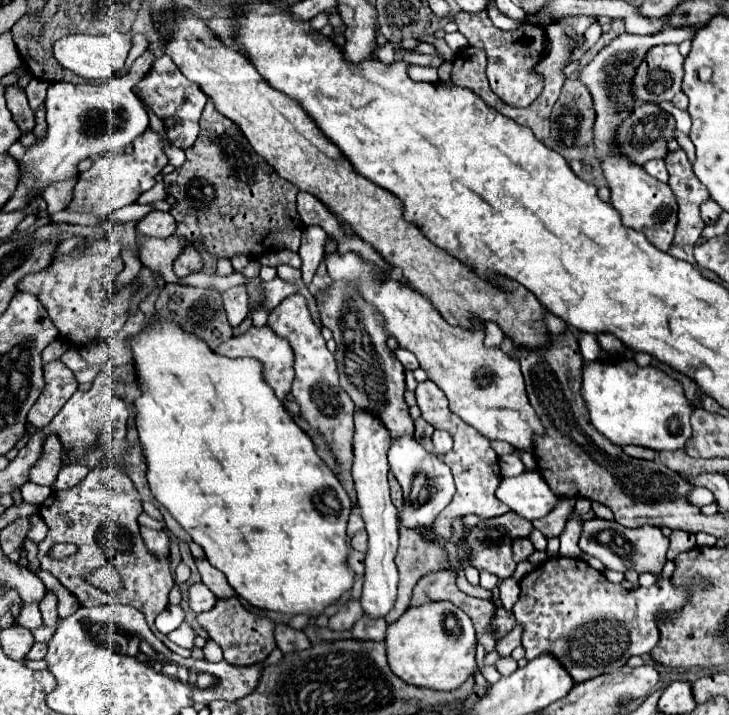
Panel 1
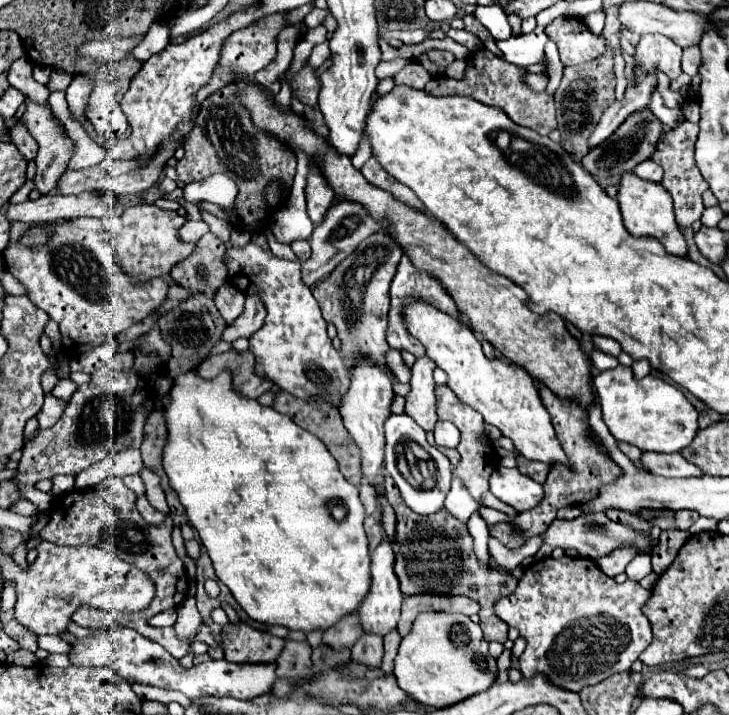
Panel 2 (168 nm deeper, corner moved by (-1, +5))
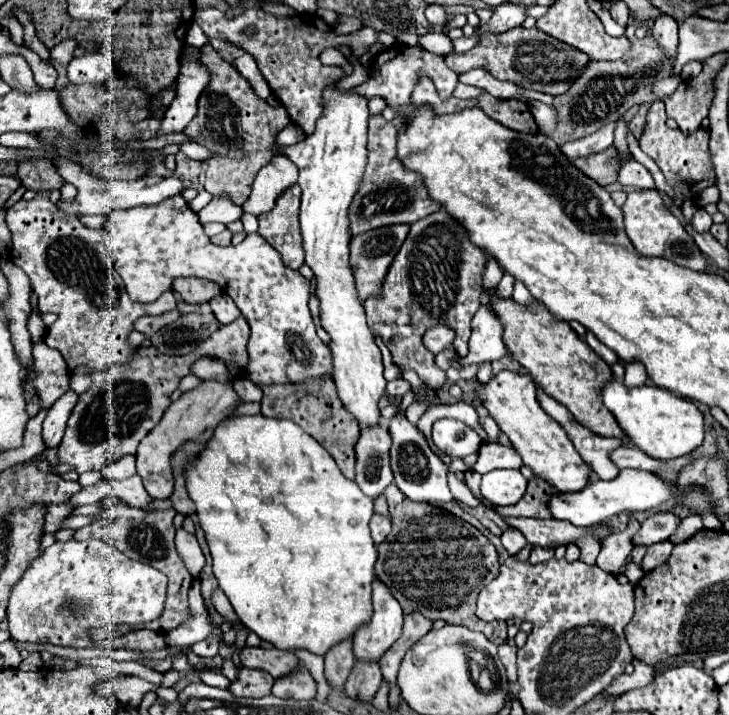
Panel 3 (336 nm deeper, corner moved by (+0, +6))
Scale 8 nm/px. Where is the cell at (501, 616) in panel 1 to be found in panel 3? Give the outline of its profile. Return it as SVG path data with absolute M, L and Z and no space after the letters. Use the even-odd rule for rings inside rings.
M395 484L387 486L385 494L389 502L389 516L393 522L391 534L385 538L383 544L379 544L379 558L375 564L375 574L377 578L391 590L391 594L399 600L403 614L411 612L421 612L425 618L431 622L445 620L447 624L457 624L465 626L469 630L479 630L483 632L493 644L503 644L507 638L507 624L505 622L483 622L475 618L475 598L483 586L487 586L499 572L499 562L497 562L497 550L495 546L469 522L463 522L461 518L435 508L427 502L413 502L405 494L397 490Z

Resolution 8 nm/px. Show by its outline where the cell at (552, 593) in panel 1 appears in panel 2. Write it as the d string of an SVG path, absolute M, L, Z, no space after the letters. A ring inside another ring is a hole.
M568 555L560 559L546 557L524 569L524 575L512 595L496 601L496 615L510 627L516 627L520 637L526 639L526 649L520 655L518 667L522 675L544 671L556 685L578 693L582 687L596 685L616 671L628 671L638 655L650 645L652 625L642 611L650 597L652 591L644 589L636 581L616 583L612 577L604 575L592 559Z

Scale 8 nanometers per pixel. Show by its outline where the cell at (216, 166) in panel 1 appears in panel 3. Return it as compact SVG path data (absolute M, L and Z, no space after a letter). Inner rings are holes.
M209 40L201 48L201 62L209 70L211 80L199 96L199 110L187 124L185 134L215 154L205 160L207 174L203 188L213 196L227 194L233 204L243 206L257 172L277 154L273 150L275 136L289 124L289 118L281 104L271 106L257 98L249 82L213 50Z

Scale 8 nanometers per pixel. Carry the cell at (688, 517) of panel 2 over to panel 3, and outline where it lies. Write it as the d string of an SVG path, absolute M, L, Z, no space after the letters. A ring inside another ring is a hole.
M663 512L653 514L641 524L631 542L635 546L651 546L655 542L663 542L671 536L671 532L677 528L679 522L681 520L675 514L663 514Z

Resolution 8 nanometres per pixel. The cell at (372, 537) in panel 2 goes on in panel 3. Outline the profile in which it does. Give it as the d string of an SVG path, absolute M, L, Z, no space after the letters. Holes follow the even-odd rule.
M375 514L371 518L371 536L373 536L375 544L381 544L389 532L391 532L391 518Z

